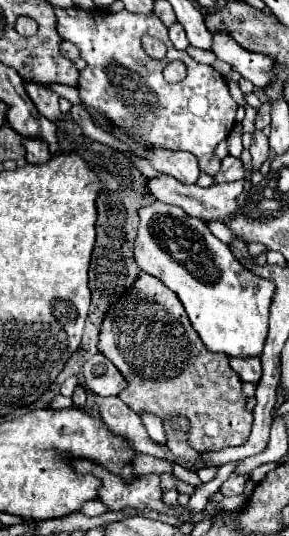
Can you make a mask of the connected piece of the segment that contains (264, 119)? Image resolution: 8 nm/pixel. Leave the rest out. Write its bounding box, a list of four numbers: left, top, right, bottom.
[255,101,271,129]

